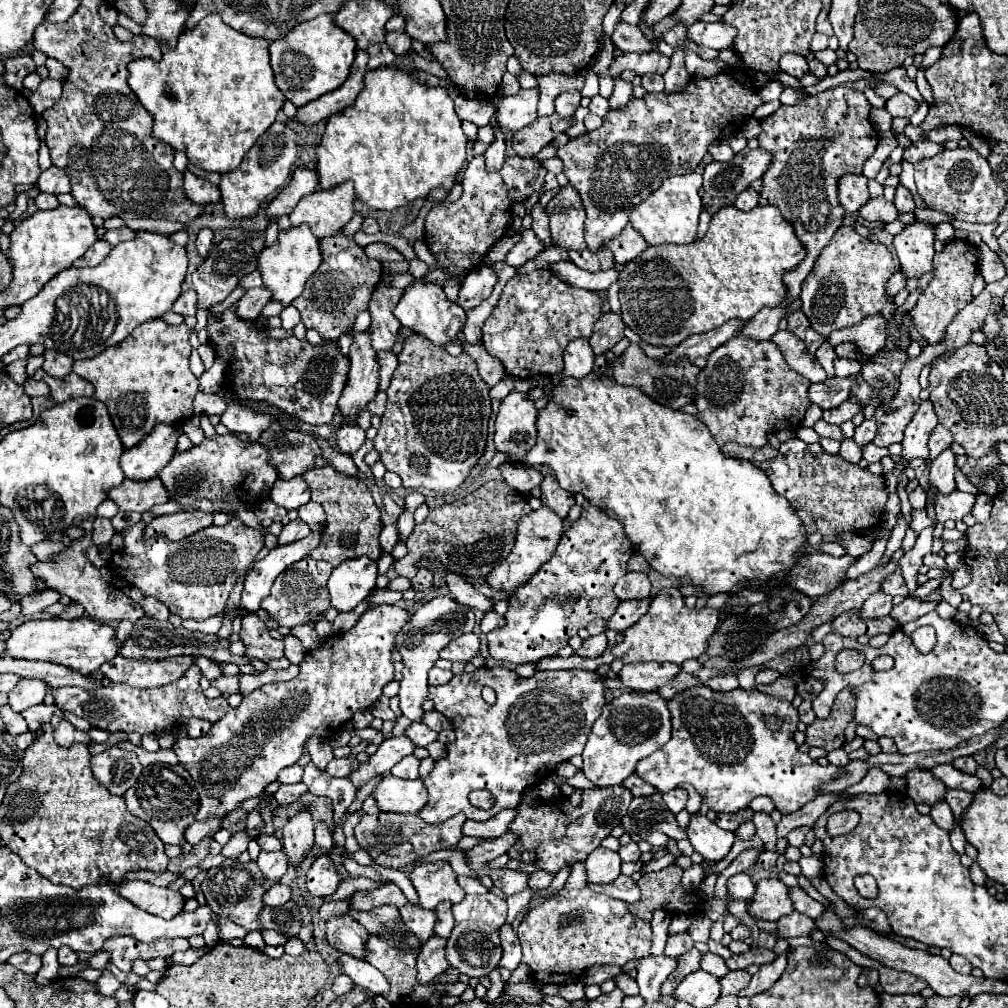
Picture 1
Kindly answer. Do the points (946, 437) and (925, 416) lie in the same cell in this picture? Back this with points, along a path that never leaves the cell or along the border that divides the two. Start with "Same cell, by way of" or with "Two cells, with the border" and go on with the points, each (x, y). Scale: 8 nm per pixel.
Two cells, with the border (928, 461), (929, 448), (927, 443), (930, 434), (932, 433), (932, 430), (934, 430), (934, 428), (939, 423)

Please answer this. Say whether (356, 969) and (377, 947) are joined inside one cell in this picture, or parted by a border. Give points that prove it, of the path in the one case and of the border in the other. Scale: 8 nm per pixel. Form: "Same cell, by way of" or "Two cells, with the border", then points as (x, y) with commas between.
Two cells, with the border (365, 960), (366, 962), (372, 964), (374, 968), (380, 970), (380, 972), (384, 974), (384, 976), (388, 979), (389, 992), (383, 995)

